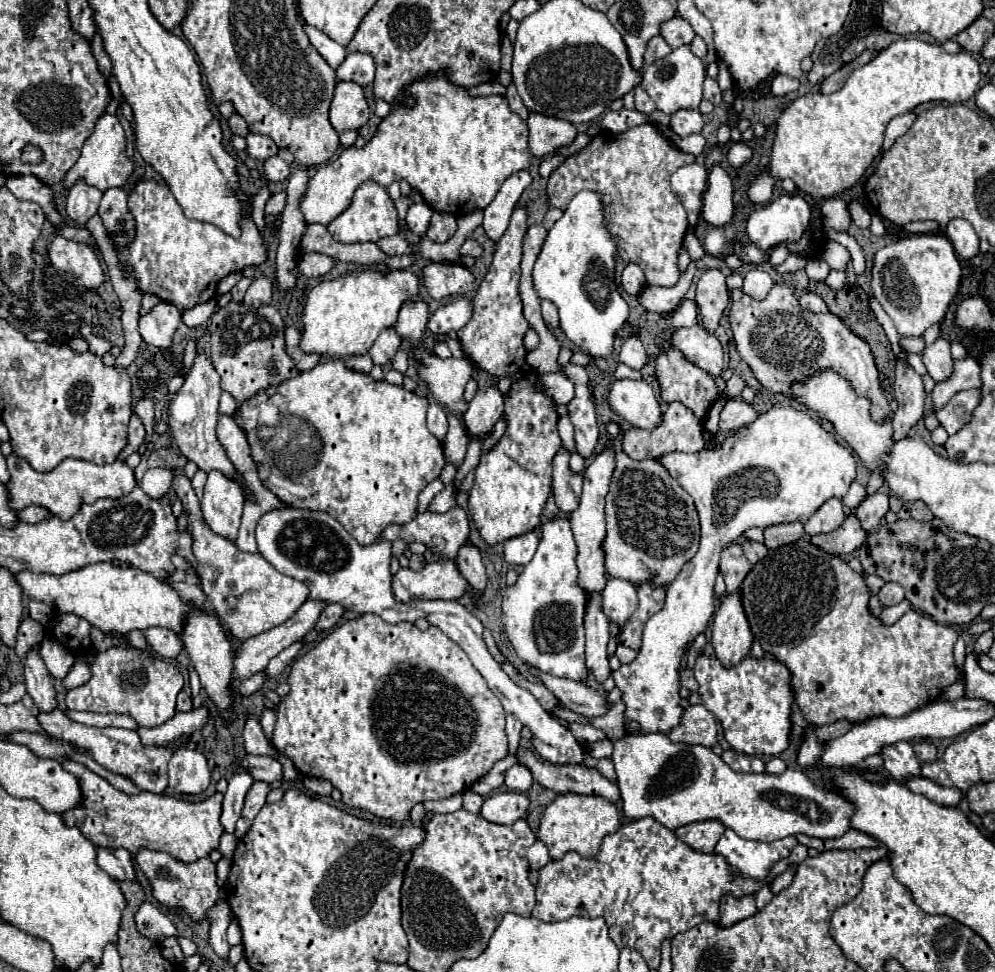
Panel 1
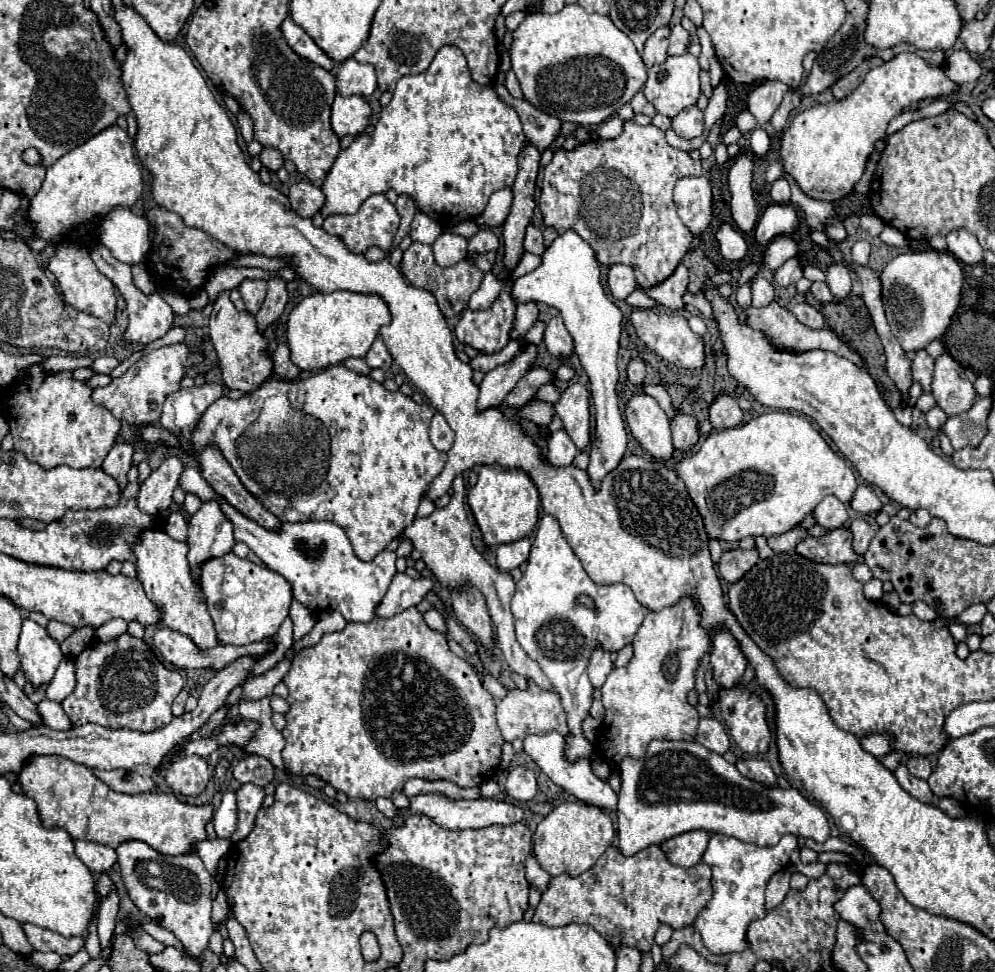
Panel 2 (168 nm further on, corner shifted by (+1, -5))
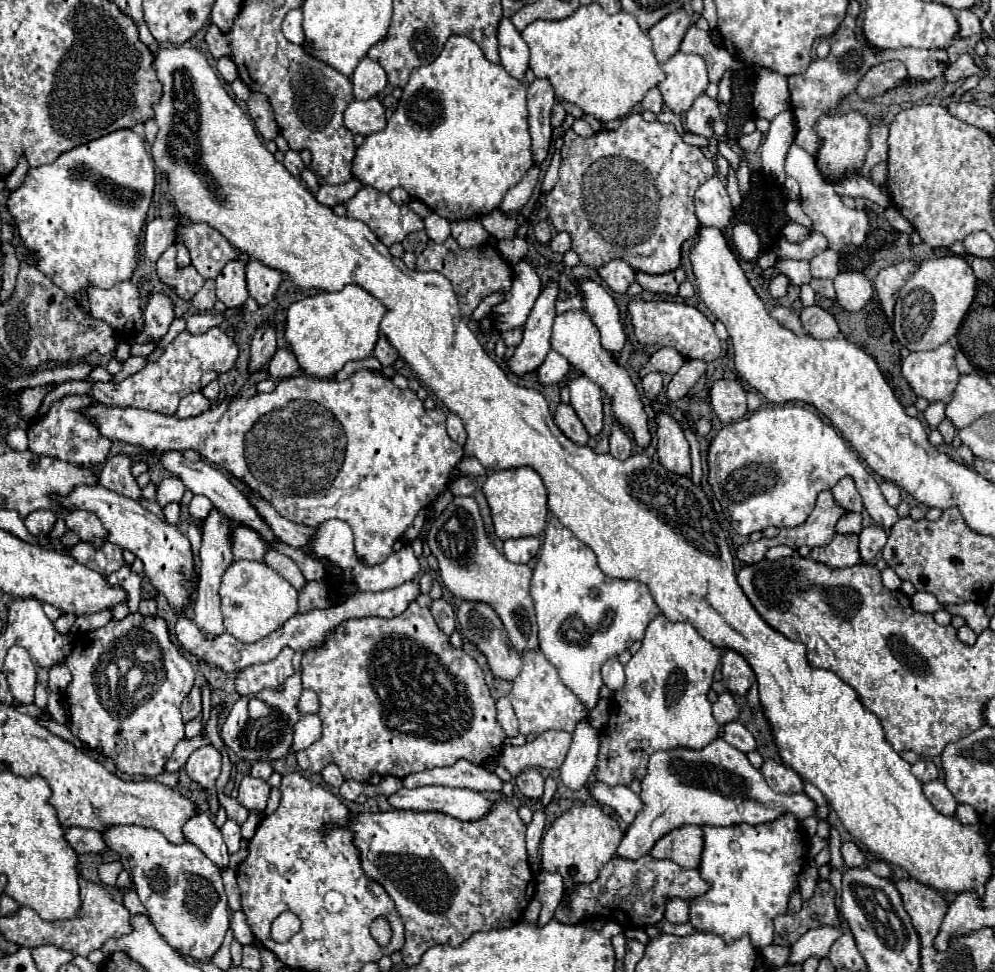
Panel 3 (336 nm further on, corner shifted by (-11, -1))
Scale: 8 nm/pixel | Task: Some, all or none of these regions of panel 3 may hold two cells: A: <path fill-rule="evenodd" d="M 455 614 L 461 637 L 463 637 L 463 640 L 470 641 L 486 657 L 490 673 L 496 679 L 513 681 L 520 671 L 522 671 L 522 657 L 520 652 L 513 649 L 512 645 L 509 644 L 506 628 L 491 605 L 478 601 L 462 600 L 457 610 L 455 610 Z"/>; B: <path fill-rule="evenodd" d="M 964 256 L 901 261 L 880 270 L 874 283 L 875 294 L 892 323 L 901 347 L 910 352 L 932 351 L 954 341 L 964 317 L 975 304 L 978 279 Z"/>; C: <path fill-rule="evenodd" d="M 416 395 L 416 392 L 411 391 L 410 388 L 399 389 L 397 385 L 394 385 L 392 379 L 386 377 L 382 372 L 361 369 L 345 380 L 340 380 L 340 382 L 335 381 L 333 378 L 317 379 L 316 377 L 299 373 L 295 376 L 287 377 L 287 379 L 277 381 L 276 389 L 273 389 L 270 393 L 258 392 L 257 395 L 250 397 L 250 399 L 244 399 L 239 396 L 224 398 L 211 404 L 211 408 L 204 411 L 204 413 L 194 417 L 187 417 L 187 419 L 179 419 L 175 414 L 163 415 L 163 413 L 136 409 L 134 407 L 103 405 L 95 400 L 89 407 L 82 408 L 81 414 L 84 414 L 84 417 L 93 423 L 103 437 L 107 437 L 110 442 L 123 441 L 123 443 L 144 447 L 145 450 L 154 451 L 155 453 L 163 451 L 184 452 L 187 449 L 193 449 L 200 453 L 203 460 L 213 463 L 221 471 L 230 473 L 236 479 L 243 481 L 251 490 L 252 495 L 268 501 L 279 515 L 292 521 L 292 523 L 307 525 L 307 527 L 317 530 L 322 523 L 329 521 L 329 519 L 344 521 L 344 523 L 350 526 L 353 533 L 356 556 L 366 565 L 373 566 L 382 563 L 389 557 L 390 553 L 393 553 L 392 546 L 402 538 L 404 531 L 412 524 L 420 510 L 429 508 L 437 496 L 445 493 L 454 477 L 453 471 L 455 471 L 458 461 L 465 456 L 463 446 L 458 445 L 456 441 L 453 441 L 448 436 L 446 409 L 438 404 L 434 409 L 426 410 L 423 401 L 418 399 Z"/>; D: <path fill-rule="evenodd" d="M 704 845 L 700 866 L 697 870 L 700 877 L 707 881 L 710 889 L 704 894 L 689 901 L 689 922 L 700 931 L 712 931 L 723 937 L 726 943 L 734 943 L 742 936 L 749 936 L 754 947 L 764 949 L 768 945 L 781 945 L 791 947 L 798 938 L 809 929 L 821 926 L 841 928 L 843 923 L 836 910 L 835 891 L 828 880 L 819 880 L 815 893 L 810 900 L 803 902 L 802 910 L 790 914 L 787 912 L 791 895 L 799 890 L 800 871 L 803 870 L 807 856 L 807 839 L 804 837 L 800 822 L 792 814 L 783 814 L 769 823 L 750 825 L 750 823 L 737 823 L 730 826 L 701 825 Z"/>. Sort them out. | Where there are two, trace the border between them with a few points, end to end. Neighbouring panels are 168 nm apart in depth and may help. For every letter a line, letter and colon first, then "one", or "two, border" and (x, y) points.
A: one
B: two, border (920, 261), (916, 269), (897, 292), (892, 309), (892, 322)
C: one
D: two, border (787, 912), (779, 914), (773, 919), (773, 943)

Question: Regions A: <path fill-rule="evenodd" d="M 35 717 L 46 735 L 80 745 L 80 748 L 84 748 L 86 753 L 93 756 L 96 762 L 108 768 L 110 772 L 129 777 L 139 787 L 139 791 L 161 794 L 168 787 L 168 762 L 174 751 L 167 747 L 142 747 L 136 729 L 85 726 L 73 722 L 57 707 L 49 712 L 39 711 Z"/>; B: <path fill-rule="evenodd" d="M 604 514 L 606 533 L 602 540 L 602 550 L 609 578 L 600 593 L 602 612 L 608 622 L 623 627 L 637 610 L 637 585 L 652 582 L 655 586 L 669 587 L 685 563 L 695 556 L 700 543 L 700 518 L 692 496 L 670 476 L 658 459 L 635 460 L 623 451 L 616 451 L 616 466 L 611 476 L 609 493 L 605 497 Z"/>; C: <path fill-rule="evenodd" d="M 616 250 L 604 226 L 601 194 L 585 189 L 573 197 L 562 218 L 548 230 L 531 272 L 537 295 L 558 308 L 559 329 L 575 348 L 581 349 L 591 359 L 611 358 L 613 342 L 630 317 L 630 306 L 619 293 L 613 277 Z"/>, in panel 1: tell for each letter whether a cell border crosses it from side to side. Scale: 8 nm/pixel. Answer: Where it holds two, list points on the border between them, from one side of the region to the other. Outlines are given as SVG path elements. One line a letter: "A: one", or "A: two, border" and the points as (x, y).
A: one
B: two, border (609, 578), (618, 577), (626, 579), (636, 586)
C: one

